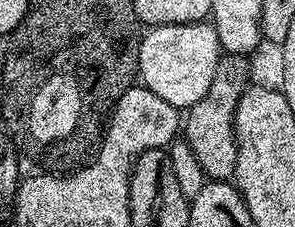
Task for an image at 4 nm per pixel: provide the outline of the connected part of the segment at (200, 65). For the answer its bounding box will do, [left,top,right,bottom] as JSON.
[138,23,221,110]

